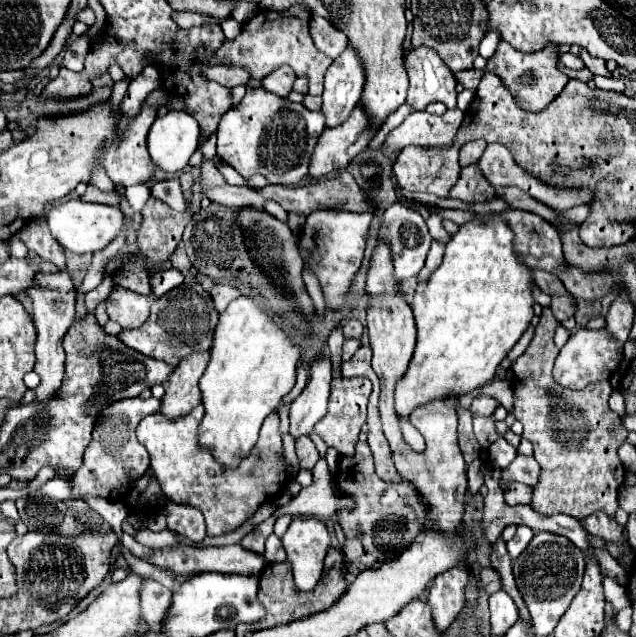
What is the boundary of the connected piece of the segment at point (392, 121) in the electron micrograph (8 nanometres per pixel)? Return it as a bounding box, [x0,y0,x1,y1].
[370,103,412,149]

